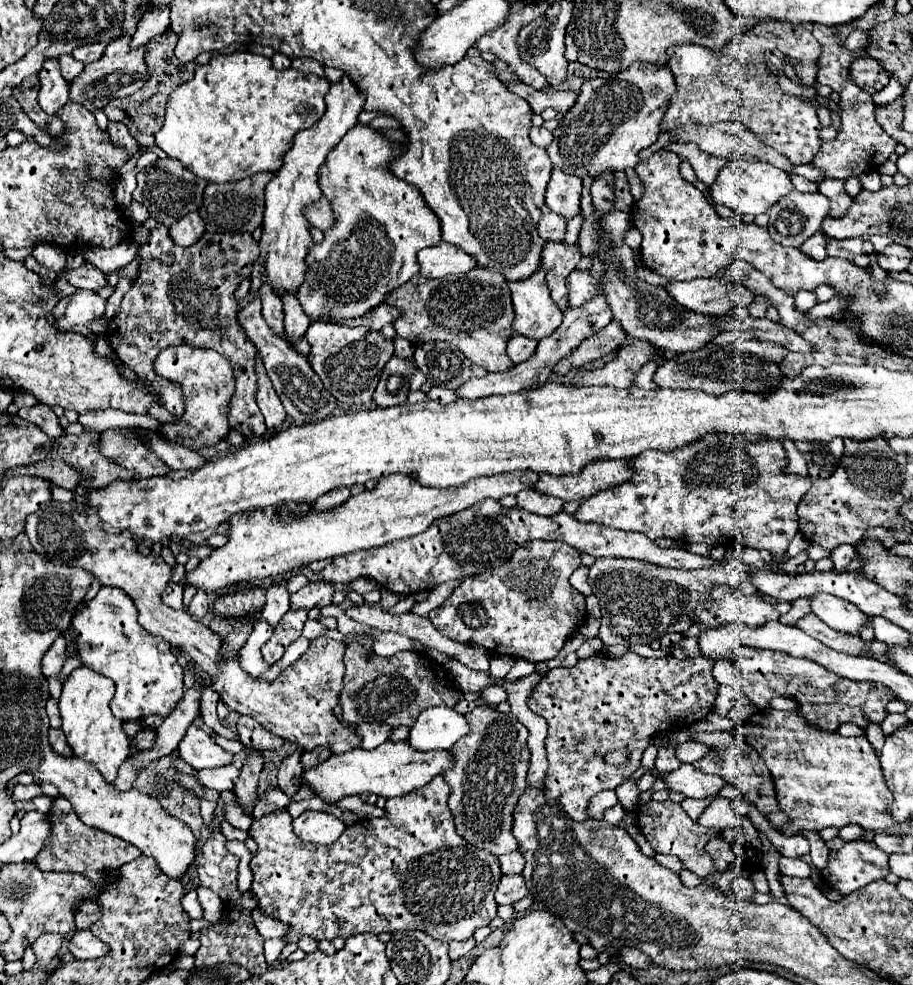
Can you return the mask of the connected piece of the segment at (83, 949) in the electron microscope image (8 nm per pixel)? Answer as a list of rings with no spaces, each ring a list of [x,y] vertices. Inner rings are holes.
[[[80,930],[80,932],[76,932],[76,934],[70,938],[68,950],[70,950],[78,960],[92,960],[92,958],[106,956],[106,952],[108,952],[110,948],[106,948],[106,944],[102,944],[102,940],[98,940],[96,936],[92,936],[90,930]]]

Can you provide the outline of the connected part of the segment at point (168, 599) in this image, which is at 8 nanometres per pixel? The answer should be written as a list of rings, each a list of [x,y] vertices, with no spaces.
[[[170,582],[170,584],[166,586],[164,594],[162,594],[162,602],[164,602],[166,606],[170,606],[170,608],[184,608],[184,604],[182,604],[182,592],[184,592],[182,584]]]

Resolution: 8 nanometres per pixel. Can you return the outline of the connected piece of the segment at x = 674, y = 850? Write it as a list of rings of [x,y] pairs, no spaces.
[[[650,800],[650,802],[642,804],[638,808],[638,828],[656,852],[678,856],[682,860],[684,868],[688,868],[696,876],[710,876],[712,872],[716,872],[714,858],[704,850],[704,846],[710,838],[722,836],[722,832],[718,828],[704,828],[704,826],[692,822],[680,804],[674,804],[670,800],[666,800],[666,802]]]

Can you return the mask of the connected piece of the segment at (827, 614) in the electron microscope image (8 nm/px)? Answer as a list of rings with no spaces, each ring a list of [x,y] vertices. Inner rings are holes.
[[[826,594],[812,596],[812,612],[830,628],[852,636],[858,636],[868,622],[868,616],[862,616],[860,608],[854,608],[854,604]]]

